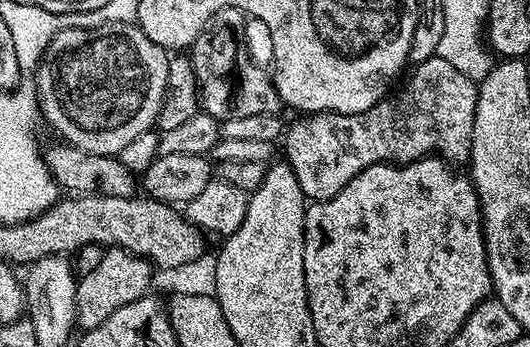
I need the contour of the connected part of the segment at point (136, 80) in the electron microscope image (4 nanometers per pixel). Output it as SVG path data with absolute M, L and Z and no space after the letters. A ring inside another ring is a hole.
M105 23L99 27L64 29L52 37L38 62L38 76L32 79L38 93L41 118L47 119L71 147L118 157L128 142L157 124L170 60L166 48L156 45L156 41L148 41L145 33L134 23Z

